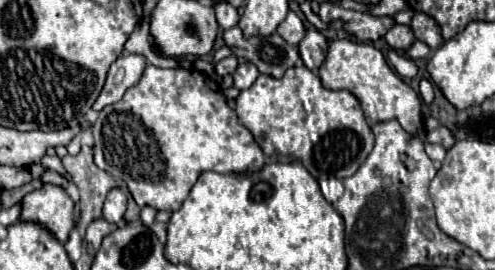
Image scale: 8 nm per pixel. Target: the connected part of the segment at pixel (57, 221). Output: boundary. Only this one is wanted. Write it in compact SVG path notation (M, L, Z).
M43 184L43 188L29 192L21 200L19 222L37 222L45 226L59 242L65 242L75 226L73 200L63 188Z

